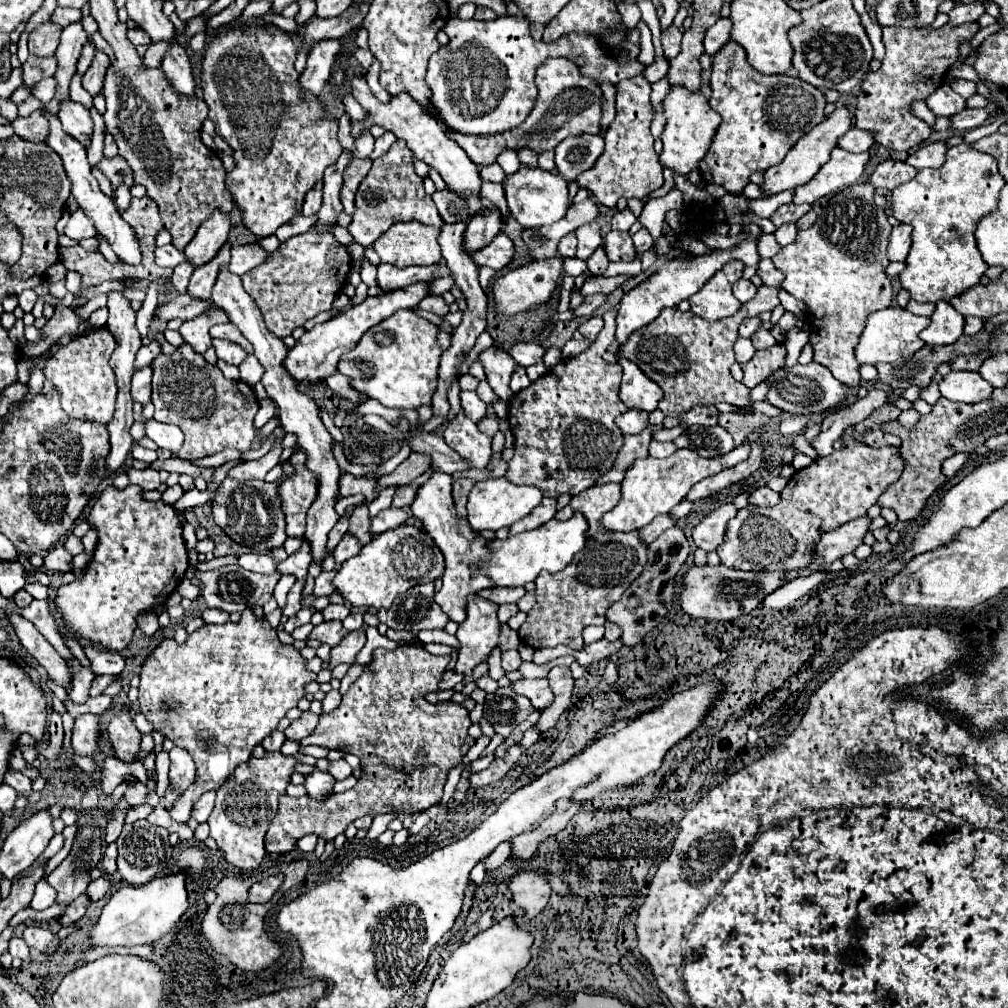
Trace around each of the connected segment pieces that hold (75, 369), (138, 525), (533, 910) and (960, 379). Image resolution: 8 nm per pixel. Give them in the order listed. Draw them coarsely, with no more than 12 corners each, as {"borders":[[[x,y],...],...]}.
{"borders":[[[114,336],[73,338],[46,362],[68,418],[110,422]],[[108,486],[94,554],[54,606],[120,652],[186,576],[178,512]],[[544,872],[512,876],[512,902],[524,922],[542,912],[550,898]],[[950,372],[938,382],[944,398],[966,404],[994,390],[978,372]]]}

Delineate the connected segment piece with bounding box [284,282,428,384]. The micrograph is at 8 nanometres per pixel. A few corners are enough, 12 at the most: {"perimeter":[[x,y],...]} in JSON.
{"perimeter":[[426,282],[368,296],[308,330],[284,366],[296,382],[338,372],[362,334],[416,308]]}

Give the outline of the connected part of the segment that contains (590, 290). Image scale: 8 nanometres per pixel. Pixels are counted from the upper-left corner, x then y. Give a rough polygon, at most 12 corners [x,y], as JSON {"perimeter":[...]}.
{"perimeter":[[590,276],[582,286],[582,294],[610,294],[630,276]]}

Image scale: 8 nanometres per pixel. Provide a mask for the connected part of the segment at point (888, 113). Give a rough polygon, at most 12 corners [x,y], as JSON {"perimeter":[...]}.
{"perimeter":[[978,24],[884,26],[860,88],[856,126],[904,152],[932,128],[930,96]]}

